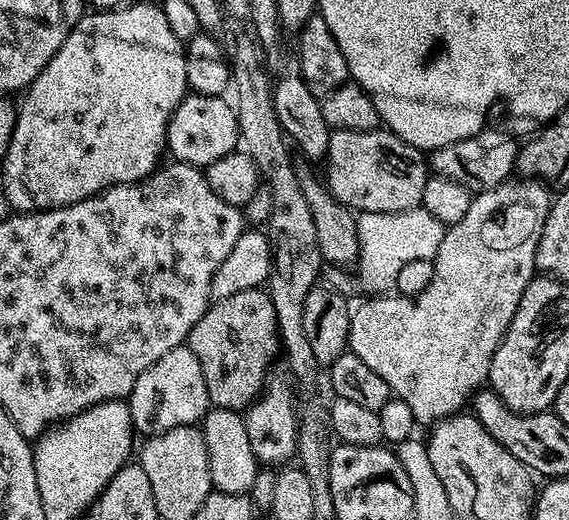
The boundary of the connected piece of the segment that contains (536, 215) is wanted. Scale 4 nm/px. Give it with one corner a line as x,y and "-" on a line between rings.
510,180
504,182
501,186
480,191
474,197
471,208
467,208
467,216
463,216
463,220
459,220
454,226
446,229
443,240
439,244
439,252
431,259
433,275
427,284
427,288
423,288
423,292
412,296
369,296
364,299
366,302
358,310
356,307
349,315
351,320
349,350
355,356
359,356
359,360
363,360
363,364
369,365
378,376
383,376
383,380
387,380
390,391
396,397
402,398
407,404
407,408
411,408
411,416
415,416
418,427
429,428
442,422
445,418
451,417
452,414
462,413
470,405
473,395
488,383
491,360
495,356
495,352
519,308
519,300
523,300
523,292
527,288
527,284
538,273
537,245
543,236
543,224
549,215
551,190
546,183
540,180
517,181
521,182

